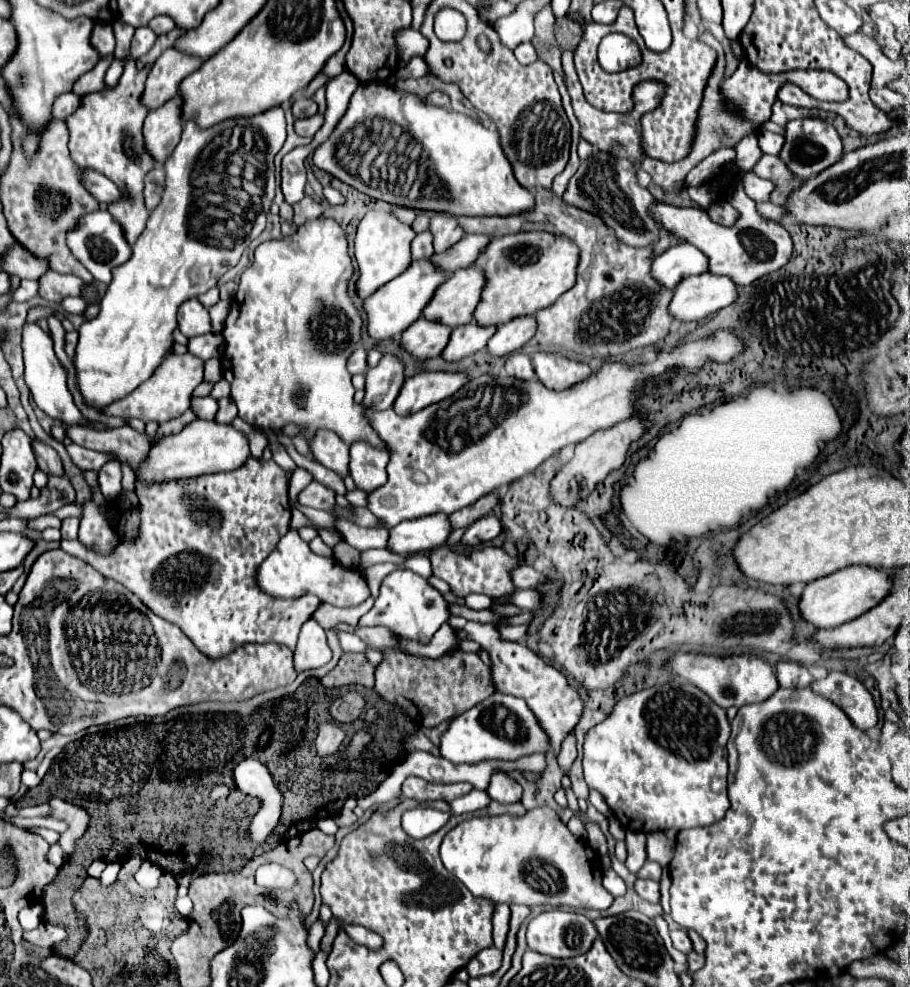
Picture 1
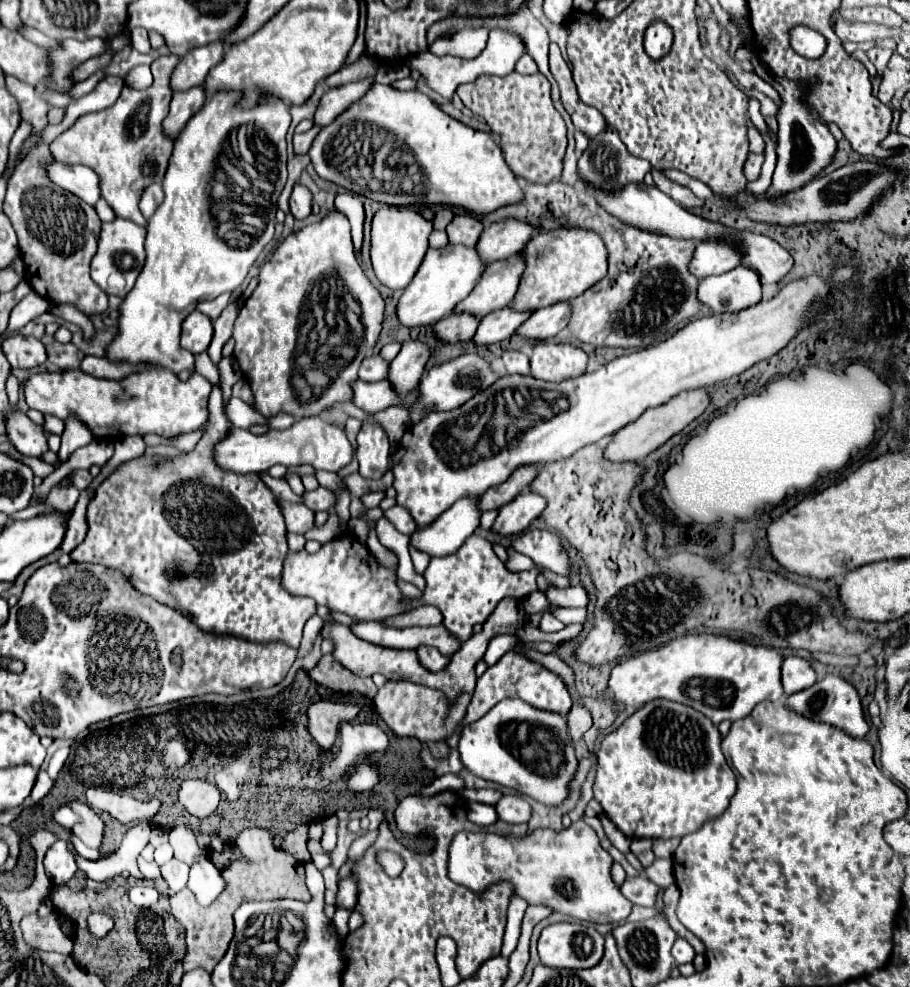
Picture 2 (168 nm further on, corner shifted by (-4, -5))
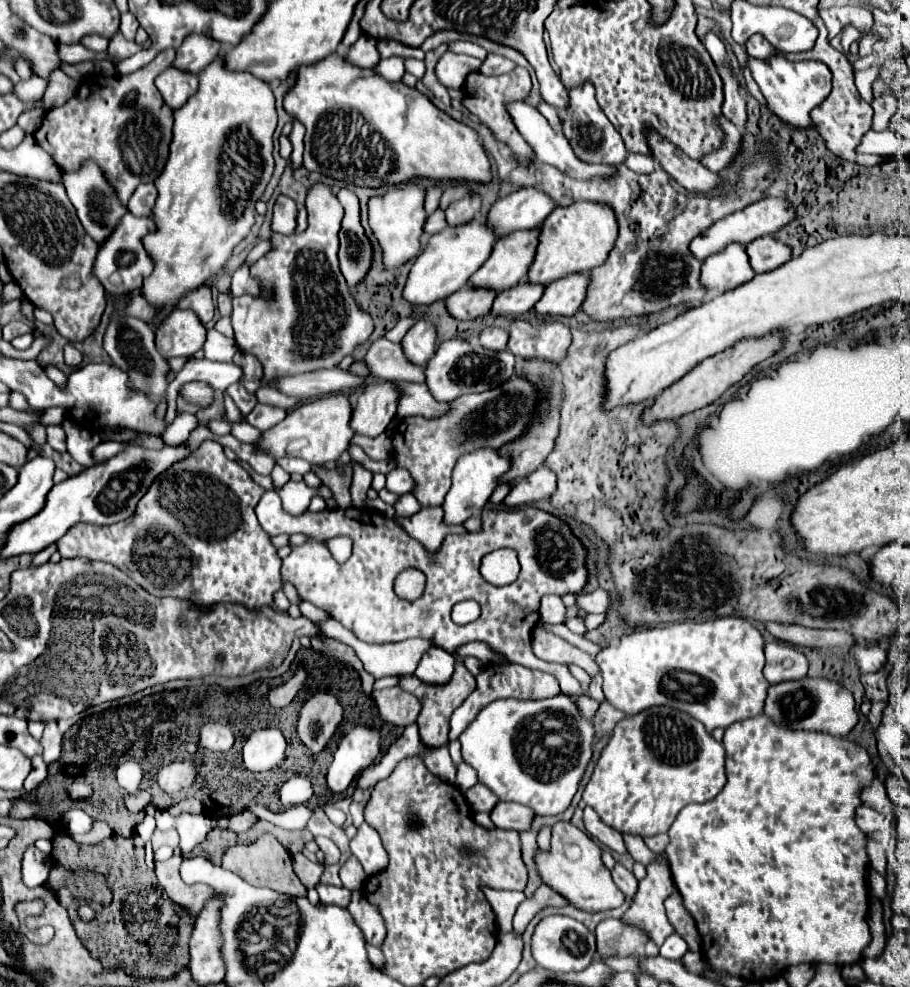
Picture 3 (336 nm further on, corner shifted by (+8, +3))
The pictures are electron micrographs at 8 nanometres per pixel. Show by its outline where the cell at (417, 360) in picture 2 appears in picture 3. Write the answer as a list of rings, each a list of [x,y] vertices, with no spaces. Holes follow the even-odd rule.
[[[419,320],[415,326],[411,326],[401,340],[403,352],[407,352],[407,360],[411,360],[413,364],[421,364],[423,368],[435,352],[435,338],[435,326],[431,322]]]

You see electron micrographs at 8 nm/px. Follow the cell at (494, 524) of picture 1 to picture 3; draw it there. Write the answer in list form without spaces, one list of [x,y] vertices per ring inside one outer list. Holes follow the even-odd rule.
[[[539,466],[535,472],[531,472],[529,476],[511,486],[511,492],[505,496],[503,504],[507,508],[529,506],[535,504],[537,500],[549,498],[553,490],[555,490],[555,474],[549,468]]]

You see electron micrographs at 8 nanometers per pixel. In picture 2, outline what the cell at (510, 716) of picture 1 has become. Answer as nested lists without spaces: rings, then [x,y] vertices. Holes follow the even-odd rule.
[[[515,698],[501,700],[481,720],[463,728],[463,734],[459,740],[459,754],[461,754],[463,766],[469,772],[489,782],[497,782],[505,788],[517,790],[519,794],[531,796],[543,806],[561,806],[567,800],[569,782],[575,778],[575,772],[579,766],[579,760],[575,756],[575,742],[571,740],[567,730],[567,718],[557,712],[531,708],[527,702],[515,700]]]

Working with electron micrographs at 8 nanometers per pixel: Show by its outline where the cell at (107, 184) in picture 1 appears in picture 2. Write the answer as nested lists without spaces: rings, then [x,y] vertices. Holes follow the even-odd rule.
[[[51,162],[45,166],[47,178],[57,184],[59,188],[79,196],[87,204],[95,204],[99,196],[99,178],[95,172],[91,172],[87,166],[71,166],[71,164],[61,164],[61,162]]]

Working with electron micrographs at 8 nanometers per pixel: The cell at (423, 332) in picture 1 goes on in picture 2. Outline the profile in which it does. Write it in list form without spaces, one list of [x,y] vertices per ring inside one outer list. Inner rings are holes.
[[[453,312],[435,324],[435,332],[437,338],[443,342],[459,342],[473,338],[477,326],[479,326],[477,316],[467,312]]]

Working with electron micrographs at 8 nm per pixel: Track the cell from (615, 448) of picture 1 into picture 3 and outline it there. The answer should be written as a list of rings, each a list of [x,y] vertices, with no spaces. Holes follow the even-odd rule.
[[[783,332],[777,334],[769,334],[761,340],[741,340],[735,346],[727,348],[725,352],[703,360],[701,364],[697,364],[687,376],[683,376],[681,380],[677,380],[675,384],[671,384],[669,388],[665,388],[643,412],[641,412],[641,420],[643,424],[655,424],[659,420],[677,420],[683,414],[695,412],[711,402],[715,402],[729,386],[733,386],[735,382],[739,382],[755,364],[763,362],[765,358],[773,356],[783,344]]]

